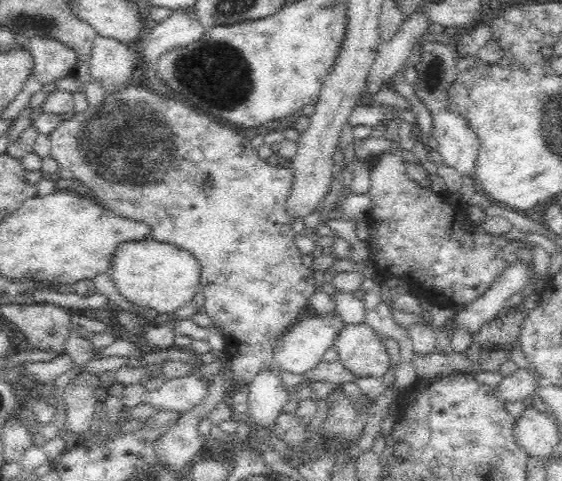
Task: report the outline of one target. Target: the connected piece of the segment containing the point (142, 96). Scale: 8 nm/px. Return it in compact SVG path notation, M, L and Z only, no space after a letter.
M129 85L122 91L117 91L106 96L96 107L89 107L83 113L77 113L72 119L63 120L57 129L53 129L48 134L50 139L50 157L59 167L71 171L73 178L80 181L85 188L93 191L95 199L107 208L113 210L119 216L135 218L145 222L151 228L151 237L157 241L169 242L181 248L189 250L193 256L199 258L201 264L200 291L204 295L204 304L201 309L209 316L209 321L221 329L226 341L226 358L228 363L228 396L225 401L229 405L232 393L241 385L247 385L259 371L272 367L274 349L279 339L300 319L299 311L303 311L311 299L311 295L316 292L314 271L302 263L302 256L295 246L295 232L291 226L293 221L291 214L287 210L288 201L294 185L294 175L287 162L277 166L267 163L257 154L257 146L245 135L237 133L231 127L219 125L211 121L208 115L201 115L191 111L189 107L179 101L171 99L161 99L155 97L153 93L145 89L137 89Z

